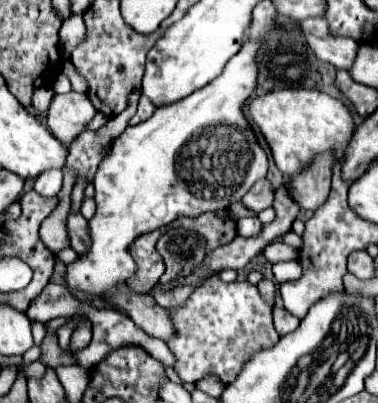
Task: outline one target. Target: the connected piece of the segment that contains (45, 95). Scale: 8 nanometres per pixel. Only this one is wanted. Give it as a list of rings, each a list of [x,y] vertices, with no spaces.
[[[38,88],[38,90],[34,92],[34,96],[32,96],[32,106],[34,106],[36,110],[40,110],[40,112],[46,112],[48,106],[50,106],[52,96],[54,96],[54,92],[52,92],[50,88]]]

